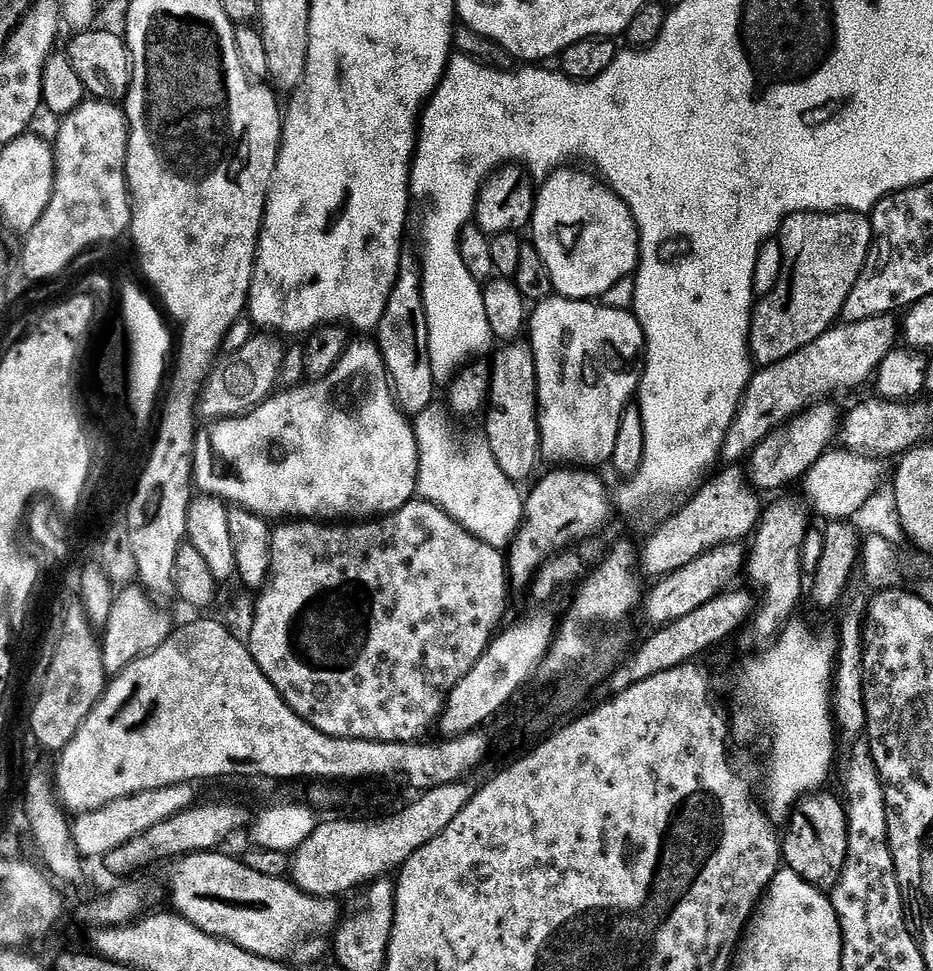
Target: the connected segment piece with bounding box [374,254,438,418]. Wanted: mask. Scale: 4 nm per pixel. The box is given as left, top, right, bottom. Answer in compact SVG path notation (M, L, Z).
M401 255L394 290L386 302L386 310L374 329L374 343L380 348L392 391L401 412L415 418L434 401L438 385L434 382L434 370L430 366L428 345L428 319L424 305L424 274L419 255Z

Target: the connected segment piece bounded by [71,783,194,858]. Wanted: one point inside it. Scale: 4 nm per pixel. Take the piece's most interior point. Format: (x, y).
(98, 833)

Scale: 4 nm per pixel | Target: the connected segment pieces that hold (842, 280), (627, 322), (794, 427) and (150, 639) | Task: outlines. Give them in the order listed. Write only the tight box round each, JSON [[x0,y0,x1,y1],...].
[[750,212,872,365],[530,294,646,466],[748,402,842,493],[102,585,174,675]]

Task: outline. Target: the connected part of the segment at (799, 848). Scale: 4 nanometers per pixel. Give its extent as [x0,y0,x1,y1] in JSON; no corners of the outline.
[782,794,848,890]

